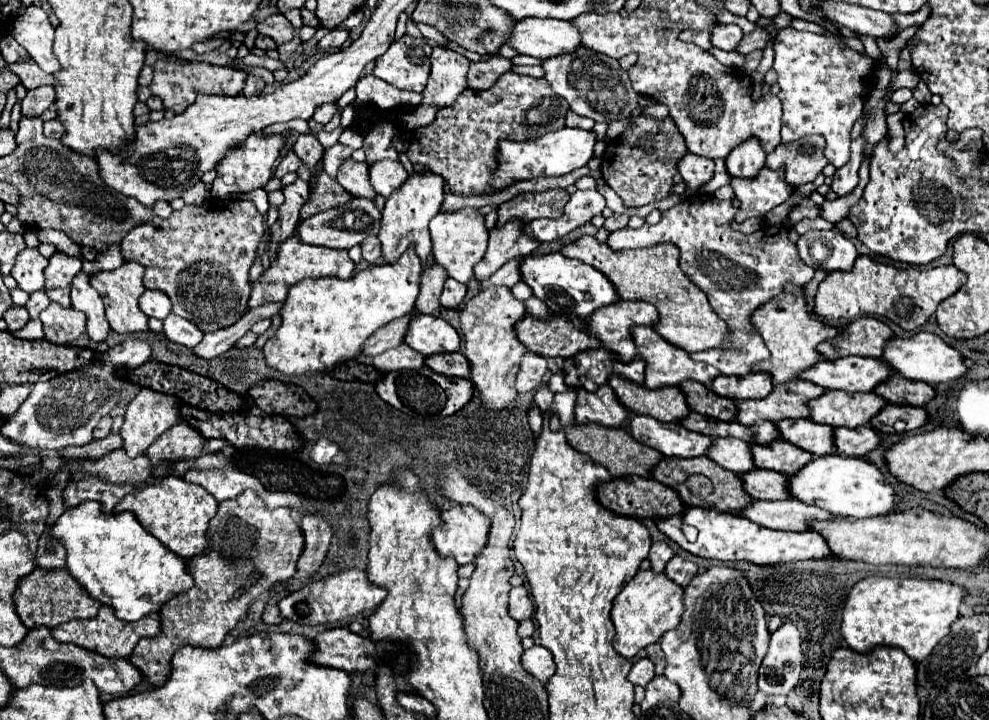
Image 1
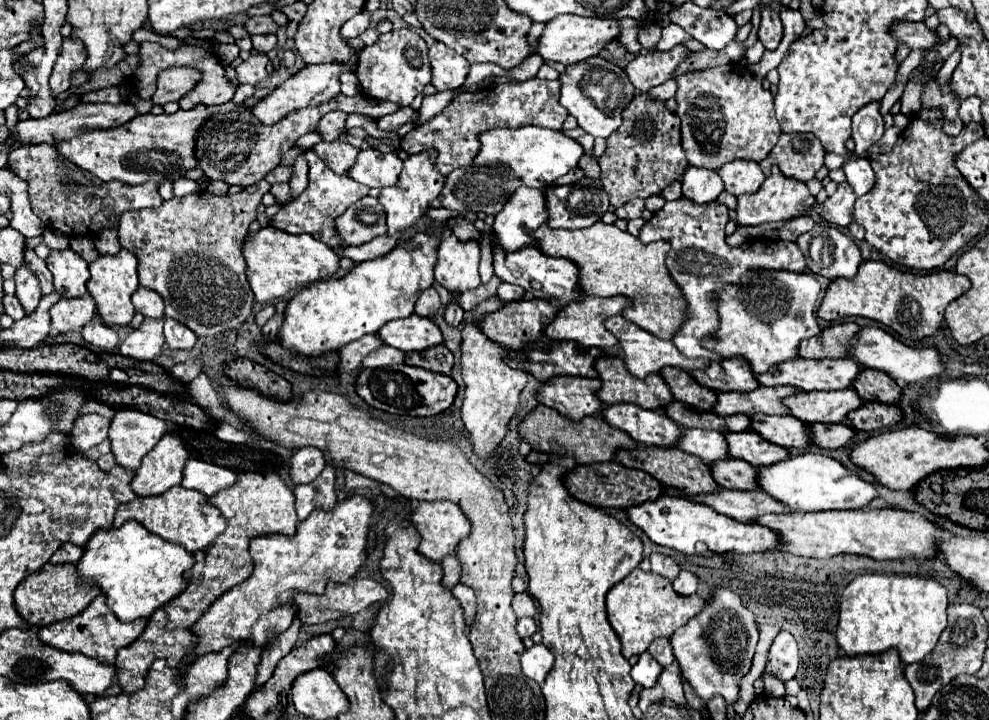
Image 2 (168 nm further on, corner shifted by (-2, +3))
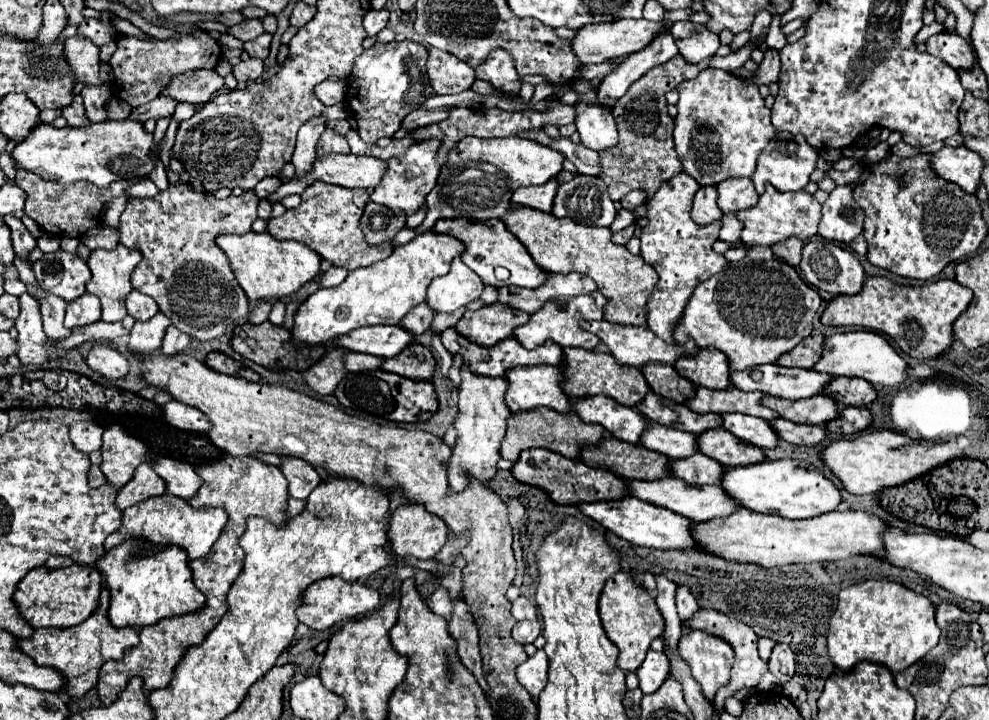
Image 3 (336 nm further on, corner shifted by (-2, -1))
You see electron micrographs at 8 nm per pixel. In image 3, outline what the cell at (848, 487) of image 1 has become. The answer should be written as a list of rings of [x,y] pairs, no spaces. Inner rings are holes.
[[[796,459],[764,461],[748,467],[726,469],[722,479],[722,489],[740,501],[742,507],[756,513],[774,513],[786,519],[810,519],[822,513],[836,511],[842,503],[840,489],[824,477],[822,471],[810,469]]]

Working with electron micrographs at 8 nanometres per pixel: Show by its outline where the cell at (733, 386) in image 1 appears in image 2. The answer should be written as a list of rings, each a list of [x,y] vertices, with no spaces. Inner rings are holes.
[[[728,357],[720,363],[710,363],[704,371],[694,371],[692,377],[700,385],[706,385],[708,389],[716,389],[716,391],[744,393],[744,391],[752,391],[760,387],[746,359],[740,359],[740,357]]]

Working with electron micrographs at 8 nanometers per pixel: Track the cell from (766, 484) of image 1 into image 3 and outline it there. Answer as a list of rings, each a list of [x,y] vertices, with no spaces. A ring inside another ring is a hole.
[[[700,453],[688,459],[672,461],[672,471],[676,471],[676,477],[692,485],[720,485],[726,469],[724,465],[716,463],[712,457]]]

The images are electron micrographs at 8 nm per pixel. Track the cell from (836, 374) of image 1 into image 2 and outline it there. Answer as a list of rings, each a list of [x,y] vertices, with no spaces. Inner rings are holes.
[[[790,359],[788,363],[778,363],[776,367],[770,367],[764,375],[756,375],[756,381],[760,385],[772,387],[772,385],[790,385],[798,391],[832,391],[832,389],[848,389],[852,387],[854,377],[860,373],[860,367],[852,359]]]

